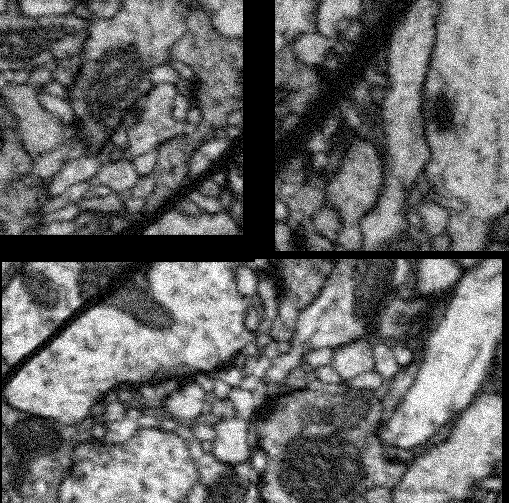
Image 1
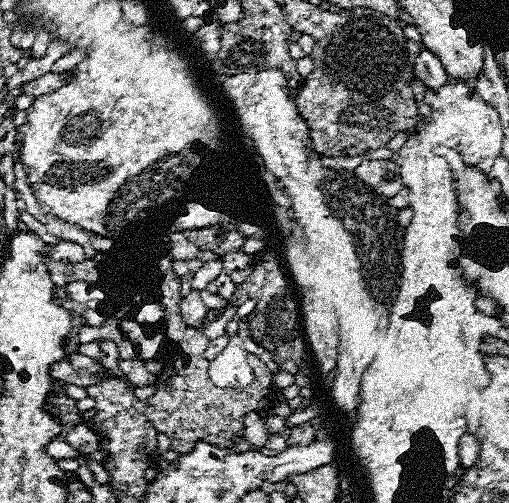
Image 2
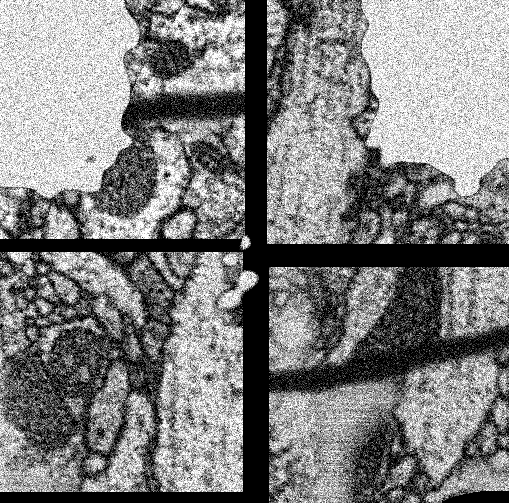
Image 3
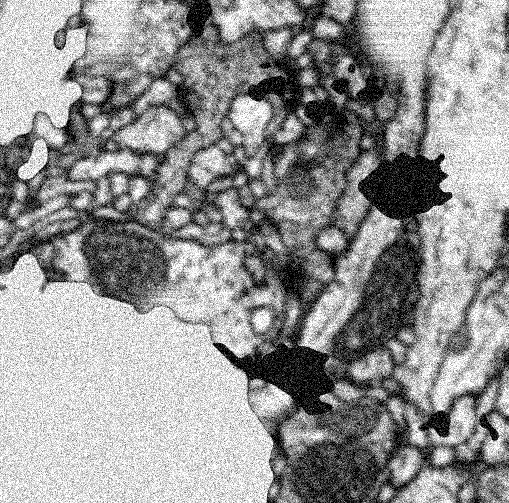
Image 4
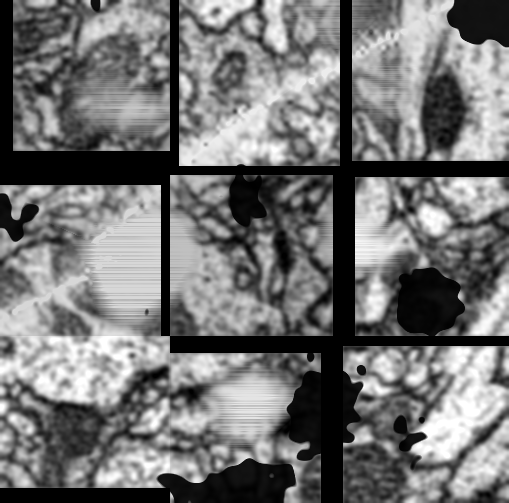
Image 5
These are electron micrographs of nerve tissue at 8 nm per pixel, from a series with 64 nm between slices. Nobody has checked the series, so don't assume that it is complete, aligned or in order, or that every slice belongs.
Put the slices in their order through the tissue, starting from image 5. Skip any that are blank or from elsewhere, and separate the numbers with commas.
5, 1, 4, 2, 3

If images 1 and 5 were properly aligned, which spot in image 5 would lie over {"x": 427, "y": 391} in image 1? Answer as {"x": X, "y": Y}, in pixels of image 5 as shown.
{"x": 465, "y": 401}

